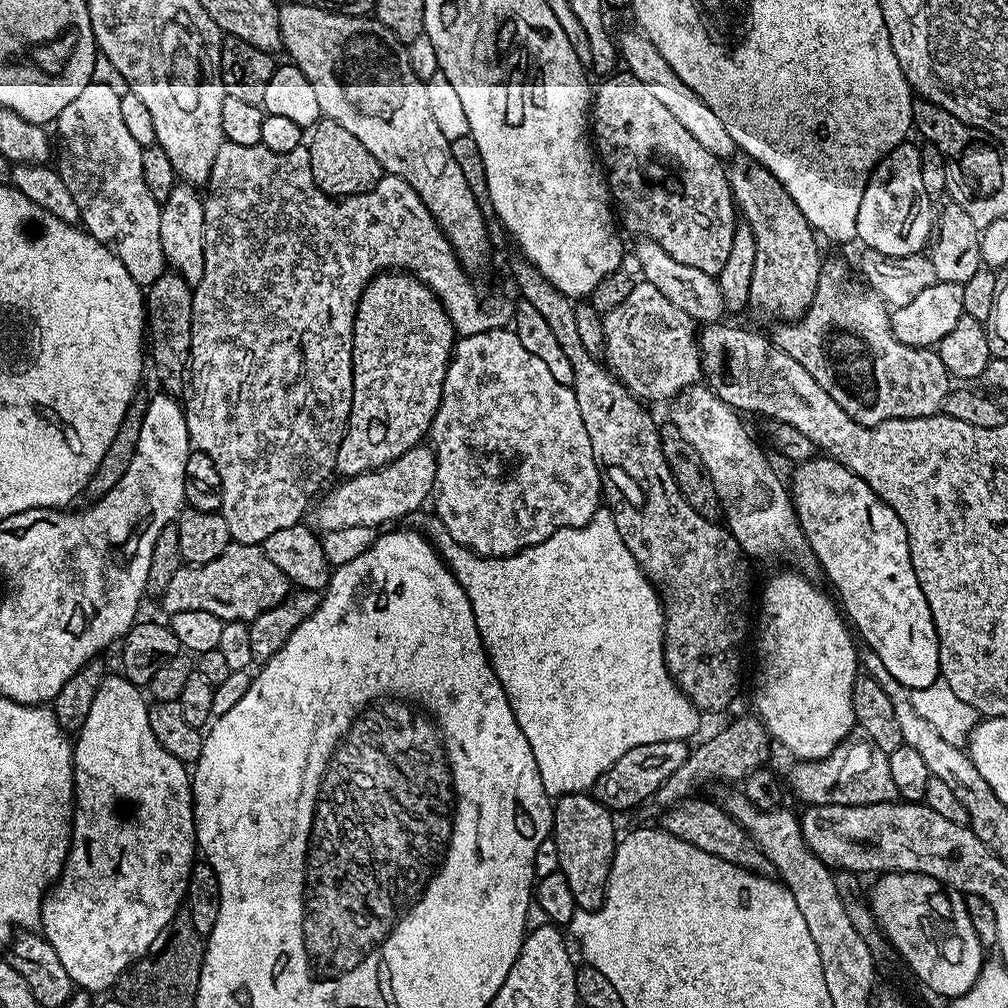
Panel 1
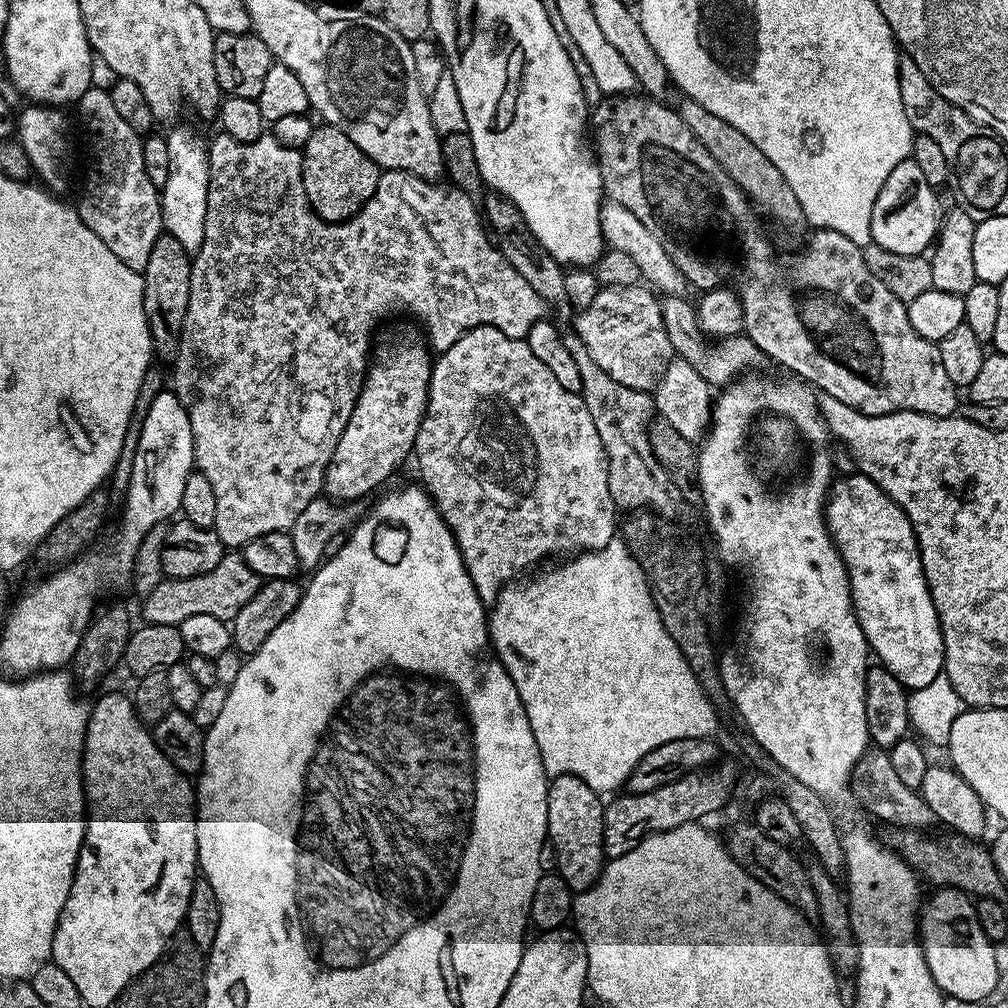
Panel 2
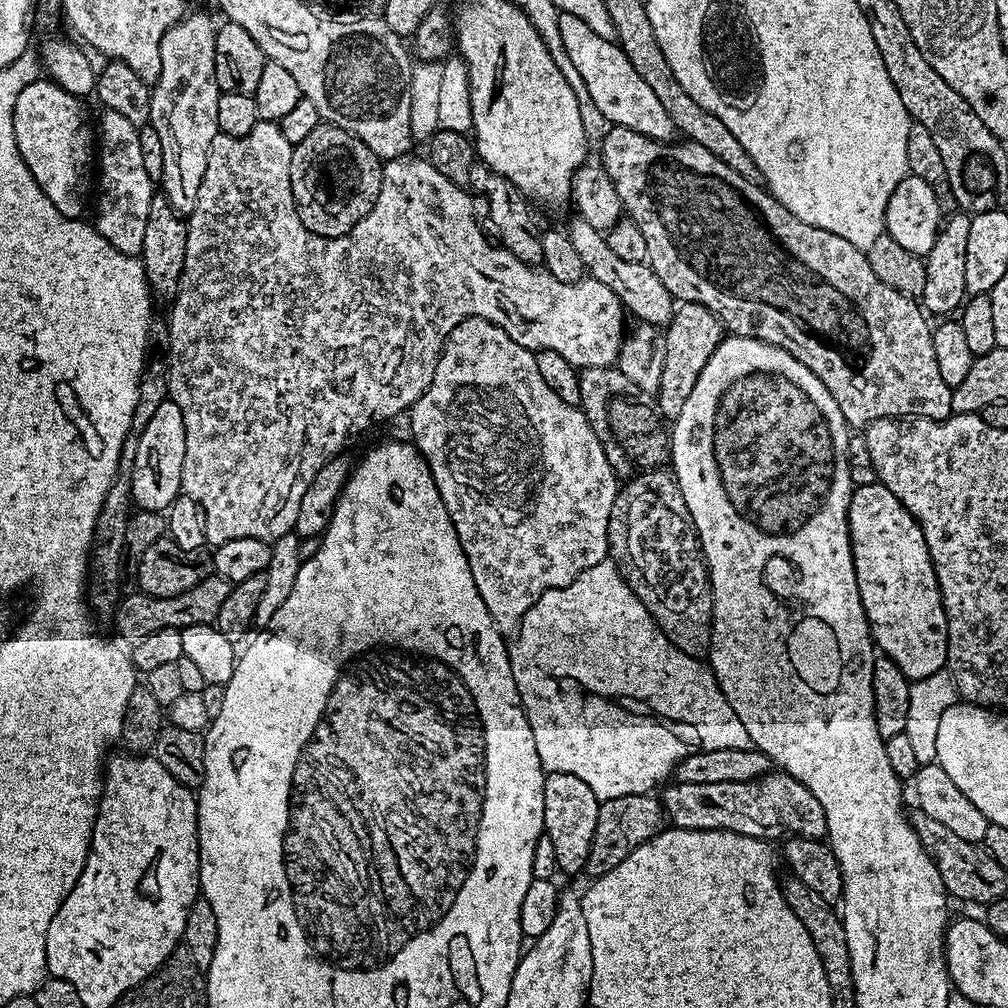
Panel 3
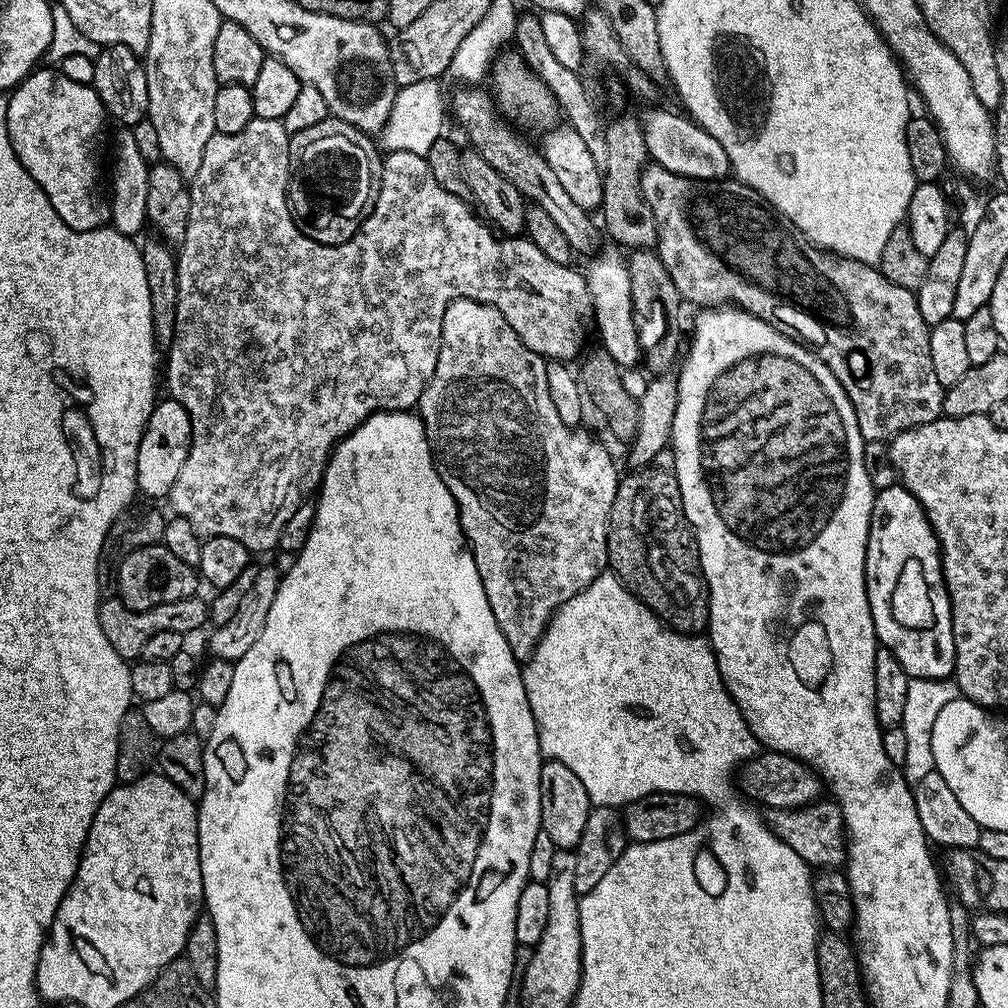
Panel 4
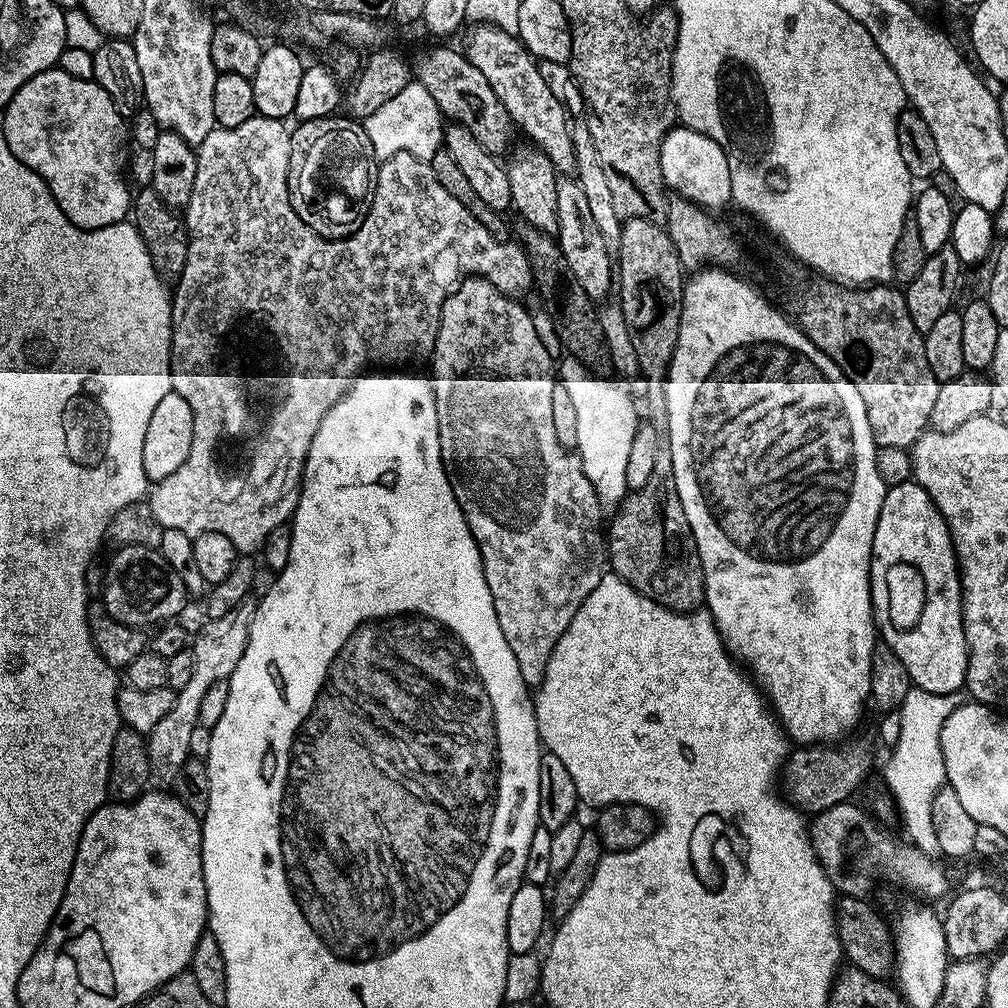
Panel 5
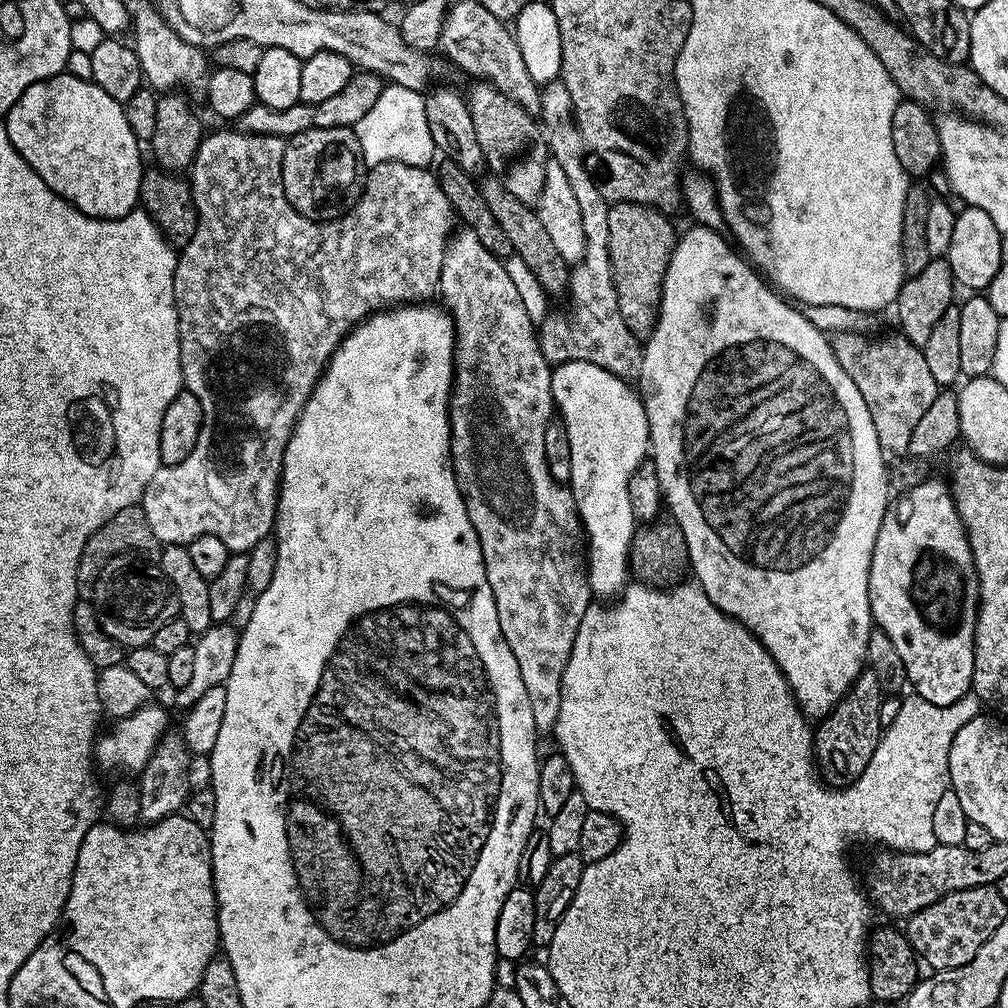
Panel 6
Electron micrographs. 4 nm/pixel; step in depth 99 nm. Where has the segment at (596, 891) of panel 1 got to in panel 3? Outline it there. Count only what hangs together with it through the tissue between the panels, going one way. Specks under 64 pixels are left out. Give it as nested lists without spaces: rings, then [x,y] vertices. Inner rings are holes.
[[[549,772],[544,778],[544,835],[548,836],[551,845],[554,846],[554,858],[556,867],[561,873],[584,872],[586,858],[590,854],[590,842],[594,842],[594,826],[598,826],[598,810],[602,801],[590,790],[582,778],[574,778],[574,774],[562,774],[561,772]]]

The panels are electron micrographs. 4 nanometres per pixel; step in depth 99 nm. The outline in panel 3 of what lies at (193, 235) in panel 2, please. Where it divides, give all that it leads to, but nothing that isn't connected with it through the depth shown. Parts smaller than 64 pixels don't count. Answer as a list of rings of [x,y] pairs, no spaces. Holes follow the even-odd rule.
[[[189,11],[184,19],[177,20],[160,39],[160,74],[156,83],[151,85],[152,101],[150,102],[150,126],[158,133],[162,142],[162,162],[164,178],[162,195],[168,199],[170,206],[181,216],[192,215],[198,186],[202,186],[202,174],[206,174],[206,162],[210,154],[210,142],[214,142],[218,126],[218,98],[220,87],[216,81],[214,70],[214,54],[216,53],[217,25],[204,12]]]

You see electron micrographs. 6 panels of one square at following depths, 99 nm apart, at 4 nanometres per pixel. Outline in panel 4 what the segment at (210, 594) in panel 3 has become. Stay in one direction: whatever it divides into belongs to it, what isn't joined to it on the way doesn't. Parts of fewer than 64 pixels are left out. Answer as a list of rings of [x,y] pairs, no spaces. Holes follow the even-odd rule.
[[[195,595],[190,598],[182,598],[178,602],[159,604],[150,610],[139,612],[130,610],[118,598],[112,598],[112,600],[104,598],[100,602],[98,622],[102,622],[102,630],[106,634],[106,638],[110,638],[110,646],[114,646],[114,650],[118,650],[122,659],[132,662],[143,653],[146,642],[162,630],[191,634],[191,632],[198,631],[204,623],[207,625],[210,620],[210,608],[205,601],[203,604],[200,599],[199,595]]]

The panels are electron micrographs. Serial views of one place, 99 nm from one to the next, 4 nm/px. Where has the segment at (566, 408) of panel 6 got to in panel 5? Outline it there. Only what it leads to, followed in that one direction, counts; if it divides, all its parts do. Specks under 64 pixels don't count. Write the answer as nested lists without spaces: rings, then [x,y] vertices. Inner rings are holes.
[[[564,358],[558,364],[558,382],[566,386],[566,394],[578,413],[578,442],[575,451],[580,458],[580,465],[590,478],[598,494],[601,505],[619,505],[629,491],[626,486],[626,461],[630,454],[630,442],[638,427],[638,413],[633,404],[633,397],[620,384],[612,380],[603,380],[585,368],[575,358]]]

